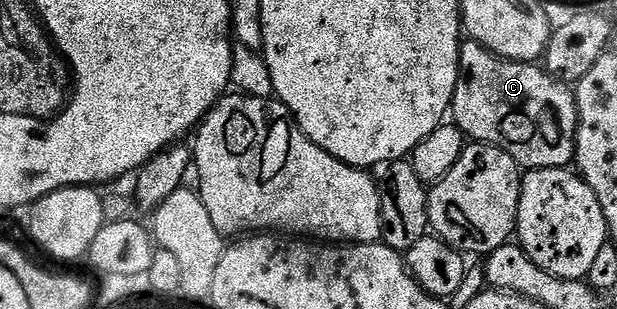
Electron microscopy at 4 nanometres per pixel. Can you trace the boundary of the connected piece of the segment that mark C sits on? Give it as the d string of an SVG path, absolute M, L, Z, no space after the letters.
M461 42L460 76L454 89L450 115L455 126L464 132L469 140L489 143L502 148L521 168L550 169L567 168L576 157L576 97L573 88L559 79L552 78L543 66L536 63L512 63L500 59L487 51L480 43Z

